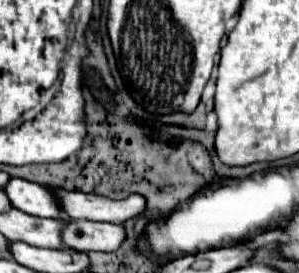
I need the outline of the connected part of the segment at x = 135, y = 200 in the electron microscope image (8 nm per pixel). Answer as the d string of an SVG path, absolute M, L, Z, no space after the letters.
M55 188L59 204L71 220L93 220L93 222L113 222L125 224L145 212L147 200L141 194L129 194L123 200L113 200L101 194L67 192Z

